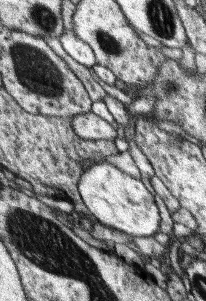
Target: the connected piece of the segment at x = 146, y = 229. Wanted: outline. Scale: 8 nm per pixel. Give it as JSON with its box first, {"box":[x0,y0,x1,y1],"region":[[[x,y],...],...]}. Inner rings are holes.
{"box":[79,162,162,237],"region":[[[105,162],[86,168],[79,188],[86,205],[100,223],[132,237],[152,237],[160,231],[162,215],[154,193],[150,193],[140,179],[134,179],[132,175],[120,171],[116,165]]]}

